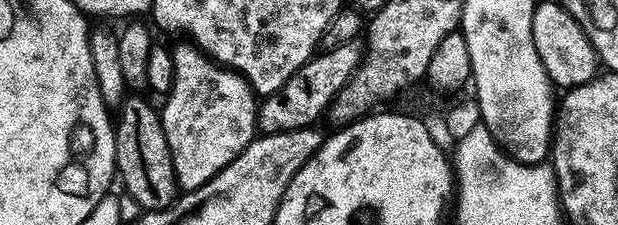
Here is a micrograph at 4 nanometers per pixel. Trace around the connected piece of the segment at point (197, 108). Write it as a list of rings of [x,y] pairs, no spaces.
[[[185,44],[173,46],[174,85],[170,92],[165,94],[166,106],[161,106],[160,116],[162,130],[168,139],[179,190],[189,191],[206,185],[220,170],[228,167],[248,147],[250,141],[254,140],[260,105],[254,90],[250,88],[249,81],[241,73],[219,65],[213,57],[207,57],[197,45]]]

